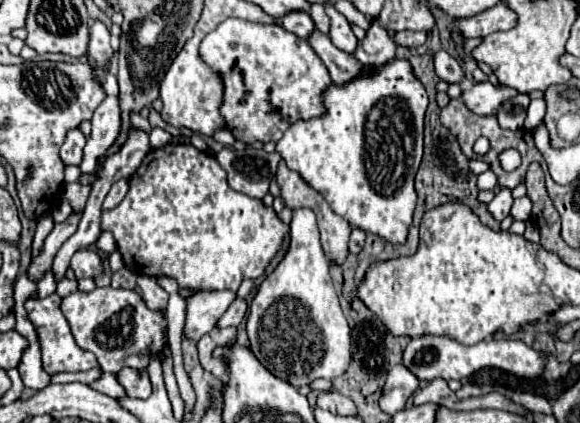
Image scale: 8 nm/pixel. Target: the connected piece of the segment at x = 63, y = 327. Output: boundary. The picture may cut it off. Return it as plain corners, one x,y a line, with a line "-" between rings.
55,292
47,298
35,298
31,296
29,302
25,302
25,310
27,310
27,318
33,322
33,326
37,328
39,340
41,340
41,352
43,352
43,370
47,374
55,374
55,372
81,372
81,370
91,370
97,368
97,360
91,352
81,350
69,330
69,324
61,312
61,296

